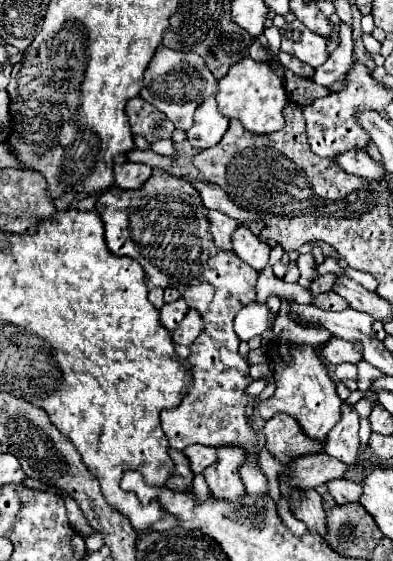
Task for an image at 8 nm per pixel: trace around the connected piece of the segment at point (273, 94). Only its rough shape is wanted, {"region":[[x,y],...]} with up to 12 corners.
{"region":[[267,62],[219,80],[219,112],[253,134],[283,128],[287,92]]}

